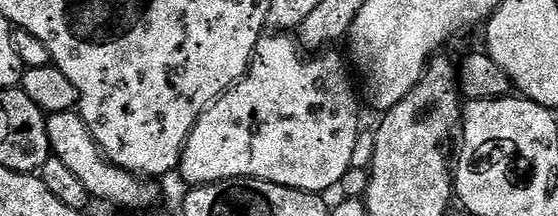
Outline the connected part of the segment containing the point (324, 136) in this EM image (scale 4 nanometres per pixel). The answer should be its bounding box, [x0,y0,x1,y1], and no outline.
[179,35,361,195]

